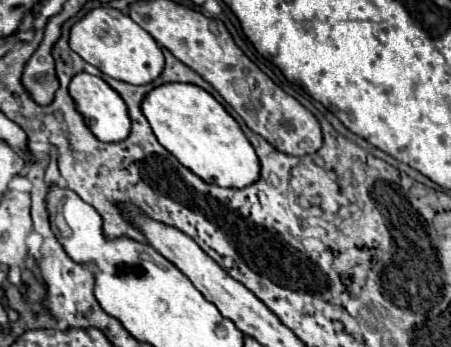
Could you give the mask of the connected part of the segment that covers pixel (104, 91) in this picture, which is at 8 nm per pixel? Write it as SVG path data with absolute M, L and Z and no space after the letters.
M80 72L70 80L68 92L76 104L76 110L82 114L86 126L100 142L122 142L130 132L130 118L124 100L118 92L114 92L102 78Z

